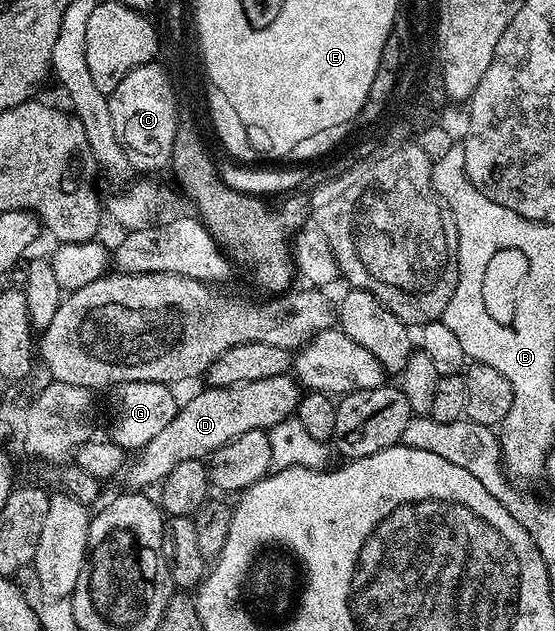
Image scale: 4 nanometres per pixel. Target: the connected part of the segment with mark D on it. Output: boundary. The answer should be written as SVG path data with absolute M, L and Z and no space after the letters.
M289 374L284 376L258 375L256 379L247 378L242 384L226 388L205 386L202 387L202 392L195 393L186 404L184 401L178 407L175 418L171 418L171 422L167 422L165 429L161 433L155 434L155 438L151 438L151 442L147 442L147 446L136 453L137 461L134 464L132 461L124 469L123 477L125 476L126 482L129 483L126 485L133 490L148 489L148 484L160 485L165 476L171 474L171 470L175 470L175 466L179 466L179 462L204 461L212 456L215 450L219 450L219 446L239 438L239 434L247 434L247 430L259 430L260 428L268 430L274 428L279 422L290 419L296 413L297 404L303 395L296 379Z

